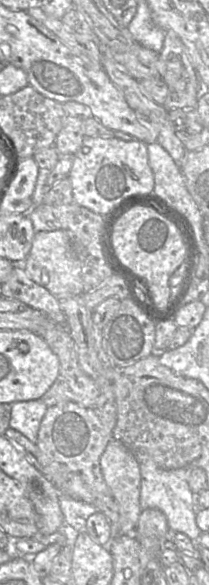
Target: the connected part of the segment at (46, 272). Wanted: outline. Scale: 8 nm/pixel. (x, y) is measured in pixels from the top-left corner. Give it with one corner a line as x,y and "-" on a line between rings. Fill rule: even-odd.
63,230
37,232
31,250
23,262
23,269
31,280
47,289
57,298
79,297
83,293
81,267

